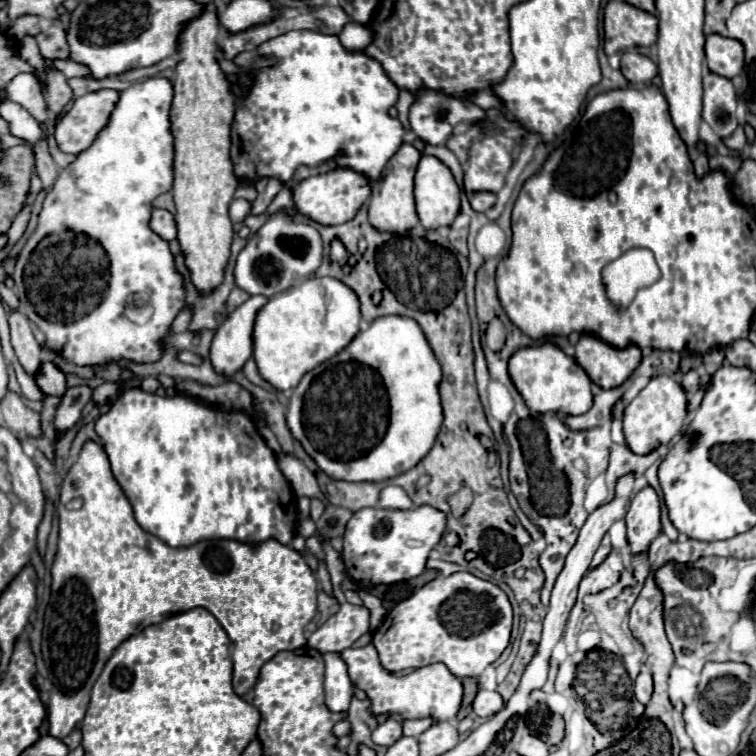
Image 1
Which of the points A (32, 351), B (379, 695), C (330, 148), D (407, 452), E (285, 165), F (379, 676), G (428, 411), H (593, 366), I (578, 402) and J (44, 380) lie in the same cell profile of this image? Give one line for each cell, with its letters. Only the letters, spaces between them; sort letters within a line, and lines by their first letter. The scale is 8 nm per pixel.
A
B F
C E
D G
H
I
J

